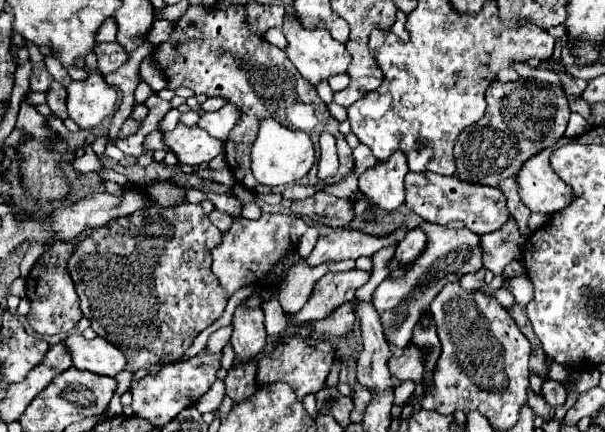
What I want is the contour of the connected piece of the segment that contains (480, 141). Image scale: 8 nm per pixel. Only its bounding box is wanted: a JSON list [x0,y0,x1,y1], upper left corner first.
[454,79,570,187]

